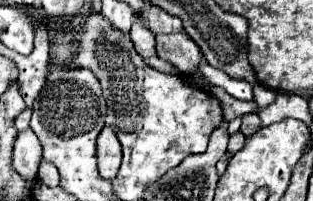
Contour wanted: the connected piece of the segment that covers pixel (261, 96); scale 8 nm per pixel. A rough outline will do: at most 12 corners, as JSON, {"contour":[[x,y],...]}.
{"contour":[[262,84],[253,89],[259,107],[274,101],[275,91]]}

